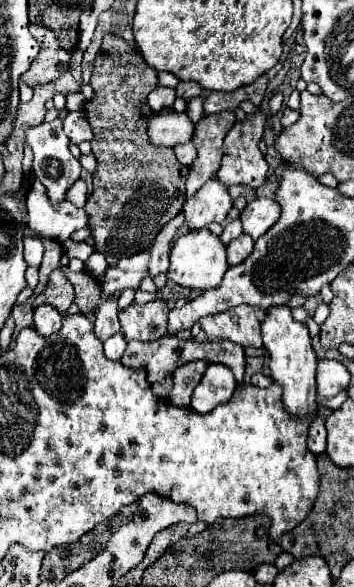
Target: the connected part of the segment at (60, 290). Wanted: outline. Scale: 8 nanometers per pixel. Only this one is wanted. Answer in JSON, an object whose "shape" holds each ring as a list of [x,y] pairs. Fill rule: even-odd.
{"shape":[[[53,270],[49,276],[49,284],[47,288],[33,300],[33,306],[41,306],[41,304],[51,304],[55,306],[61,314],[65,314],[69,310],[69,306],[73,304],[73,284],[67,280],[67,276],[63,274],[63,270]]]}

